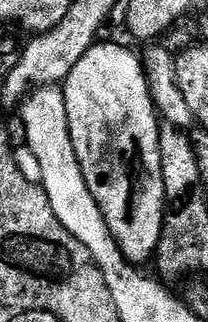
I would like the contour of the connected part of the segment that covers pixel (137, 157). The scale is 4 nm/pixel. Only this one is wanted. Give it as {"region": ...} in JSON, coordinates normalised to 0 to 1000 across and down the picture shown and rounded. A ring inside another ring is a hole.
{"region":[[[490,130],[452,140],[370,189],[370,205],[332,224],[293,276],[351,460],[409,547],[409,571],[447,621],[466,621],[476,655],[495,665],[524,720],[553,736],[572,780],[615,814],[673,820],[740,792],[784,702],[803,556],[774,547],[774,472],[788,463],[764,450],[774,379],[745,323],[726,314],[673,171],[553,130]]]}

